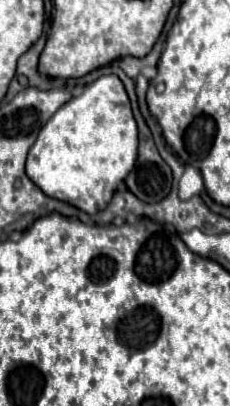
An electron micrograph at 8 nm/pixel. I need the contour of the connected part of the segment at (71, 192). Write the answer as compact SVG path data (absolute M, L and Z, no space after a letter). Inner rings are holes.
M101 75L95 83L87 85L85 91L83 91L79 97L73 97L71 101L67 101L67 103L47 121L47 125L41 129L41 133L39 133L39 137L37 137L37 141L35 141L35 145L29 149L27 169L25 169L25 171L27 171L27 177L29 177L45 195L49 195L49 197L53 197L53 199L57 199L57 201L69 203L71 207L77 207L77 209L81 209L81 211L85 211L85 213L97 213L97 211L101 211L101 209L107 207L107 203L111 201L111 197L113 197L117 185L119 185L119 183L127 177L127 173L133 169L135 159L137 159L137 123L135 123L133 113L131 113L129 97L127 97L127 93L125 93L125 89L123 89L123 83L119 81L117 75Z

